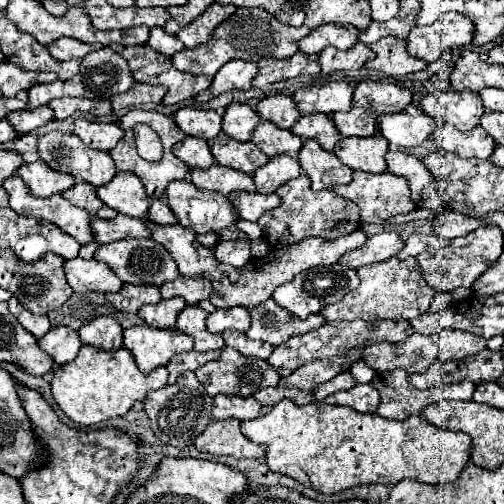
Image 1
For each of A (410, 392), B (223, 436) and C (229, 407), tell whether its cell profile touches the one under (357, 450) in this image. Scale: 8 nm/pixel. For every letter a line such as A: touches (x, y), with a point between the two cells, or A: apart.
A: touches (395, 418)
B: touches (251, 440)
C: touches (250, 418)

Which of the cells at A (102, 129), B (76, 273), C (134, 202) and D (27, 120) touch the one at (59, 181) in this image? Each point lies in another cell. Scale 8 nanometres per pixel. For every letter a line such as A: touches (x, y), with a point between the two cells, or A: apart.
A: apart
B: apart
C: apart
D: apart

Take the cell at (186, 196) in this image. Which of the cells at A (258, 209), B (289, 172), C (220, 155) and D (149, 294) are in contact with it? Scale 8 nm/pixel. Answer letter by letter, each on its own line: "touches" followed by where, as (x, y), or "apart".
A: touches (233, 207)
B: apart
C: apart
D: apart

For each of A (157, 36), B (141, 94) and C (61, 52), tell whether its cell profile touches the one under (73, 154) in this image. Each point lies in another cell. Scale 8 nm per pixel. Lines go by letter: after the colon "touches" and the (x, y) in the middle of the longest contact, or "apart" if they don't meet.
A: apart
B: apart
C: apart

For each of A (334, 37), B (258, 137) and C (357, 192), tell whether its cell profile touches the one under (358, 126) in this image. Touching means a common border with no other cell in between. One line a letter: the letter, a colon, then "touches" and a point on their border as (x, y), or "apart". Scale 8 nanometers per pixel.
A: apart
B: apart
C: apart

